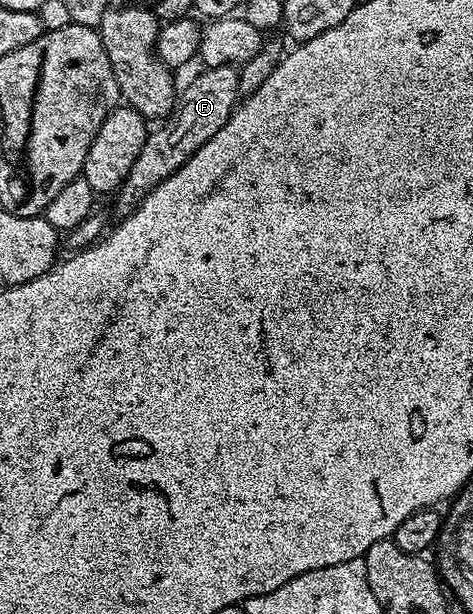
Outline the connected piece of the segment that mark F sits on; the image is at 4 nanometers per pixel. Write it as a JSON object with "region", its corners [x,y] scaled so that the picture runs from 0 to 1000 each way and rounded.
{"region":[[[497,106],[429,109],[425,116],[427,119],[387,150],[383,145],[374,151],[368,181],[328,207],[336,207],[328,215],[323,210],[311,220],[279,277],[271,277],[271,290],[245,314],[249,327],[243,329],[241,339],[252,345],[252,353],[273,352],[315,313],[338,303],[338,296],[372,283],[372,277],[381,277],[381,270],[389,270],[389,264],[397,264],[397,257],[406,257],[406,251],[414,251],[423,238],[431,238],[452,223],[457,212],[478,204],[486,187],[503,174],[505,112]]]}

